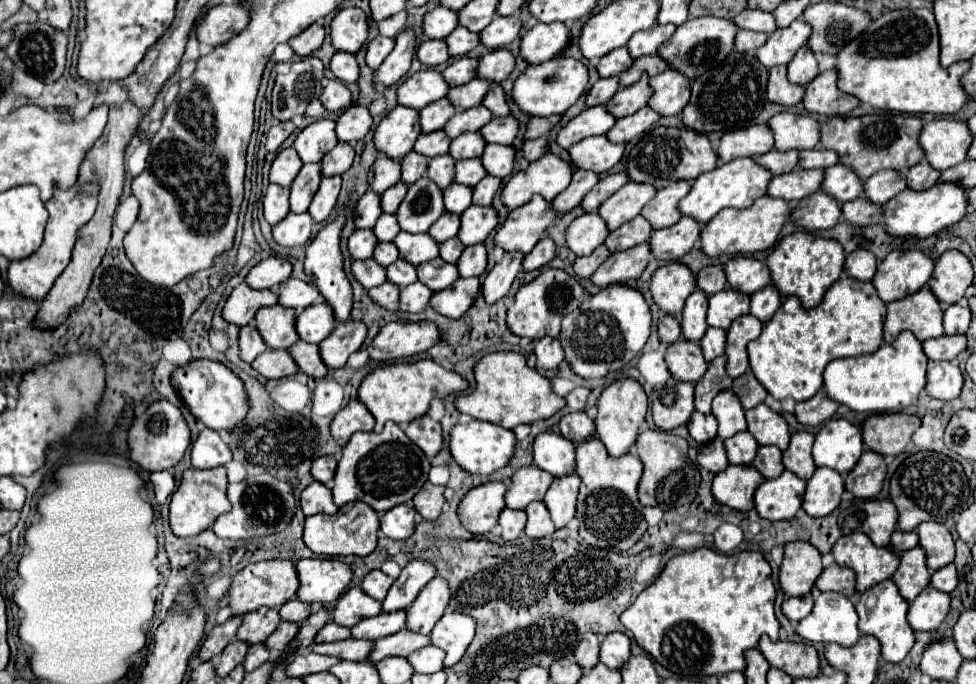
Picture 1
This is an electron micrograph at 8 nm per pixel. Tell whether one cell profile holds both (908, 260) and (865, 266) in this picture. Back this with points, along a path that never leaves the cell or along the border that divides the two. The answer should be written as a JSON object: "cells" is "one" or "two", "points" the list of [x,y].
{"cells":"two","points":[[871,282],[873,280],[873,277],[875,276],[878,262]]}

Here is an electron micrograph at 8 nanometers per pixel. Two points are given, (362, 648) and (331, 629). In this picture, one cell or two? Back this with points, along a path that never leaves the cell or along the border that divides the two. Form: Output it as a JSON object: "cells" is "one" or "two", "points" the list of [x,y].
{"cells":"two","points":[[314,644],[332,643],[333,641],[342,641],[343,639],[351,638]]}

